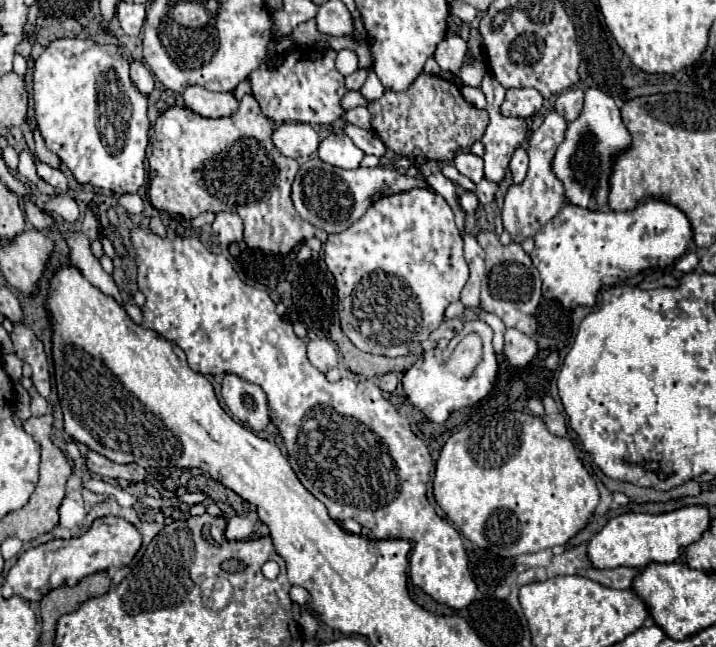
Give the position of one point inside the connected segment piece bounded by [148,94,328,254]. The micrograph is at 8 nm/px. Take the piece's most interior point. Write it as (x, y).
(201, 164)

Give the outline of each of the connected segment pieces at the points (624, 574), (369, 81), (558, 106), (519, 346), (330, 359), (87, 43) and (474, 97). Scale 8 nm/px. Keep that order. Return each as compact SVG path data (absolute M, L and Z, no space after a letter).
M588 568L586 576L602 586L616 588L616 590L628 590L638 572L640 570L636 570L636 568L604 568L604 570Z
M368 68L368 78L366 78L364 86L358 92L384 92L382 82L378 80L378 76L376 76L376 72L372 68Z
M570 88L566 92L562 92L556 102L554 102L554 110L566 118L566 122L572 122L580 116L582 112L582 102L584 102L584 94L580 88Z
M508 328L504 338L506 338L504 354L508 356L508 362L512 366L526 366L538 352L538 344L516 328Z
M325 337L318 338L318 340L308 340L306 344L308 350L308 360L320 370L320 372L328 372L332 368L338 366L338 352L334 342L326 340Z
M60 38L34 62L34 118L46 142L46 148L56 154L74 178L82 184L100 186L116 194L138 192L146 182L144 160L148 146L148 96L142 94L128 72L128 56L118 44L98 44L88 38Z
M463 86L461 93L466 101L480 109L485 109L486 98L480 88Z

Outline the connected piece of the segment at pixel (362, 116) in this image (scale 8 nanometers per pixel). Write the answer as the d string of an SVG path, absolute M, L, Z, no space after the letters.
M356 106L356 108L352 108L352 110L346 112L346 122L368 130L370 128L370 112L364 106Z

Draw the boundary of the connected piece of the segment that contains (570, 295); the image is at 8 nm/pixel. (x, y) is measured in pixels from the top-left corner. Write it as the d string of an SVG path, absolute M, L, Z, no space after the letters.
M646 200L638 204L630 212L594 212L586 208L578 208L574 204L566 204L544 228L540 228L534 236L534 252L530 254L534 266L540 272L542 278L542 294L544 298L558 300L566 310L574 310L576 306L594 306L598 292L602 288L614 286L618 282L626 282L628 278L634 278L642 270L648 268L668 268L672 266L680 256L684 256L692 242L692 224L688 216L664 202L664 200Z

